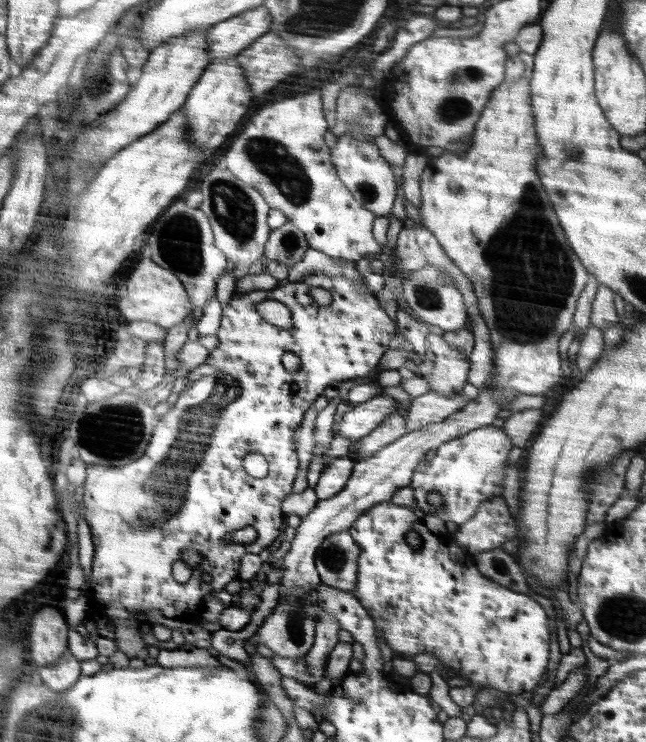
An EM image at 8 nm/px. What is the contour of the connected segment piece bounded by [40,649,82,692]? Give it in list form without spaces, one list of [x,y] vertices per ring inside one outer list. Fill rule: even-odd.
[[[70,649],[64,655],[65,658],[61,658],[58,663],[42,666],[42,672],[40,672],[44,682],[56,692],[66,692],[82,675],[81,663],[71,656]]]

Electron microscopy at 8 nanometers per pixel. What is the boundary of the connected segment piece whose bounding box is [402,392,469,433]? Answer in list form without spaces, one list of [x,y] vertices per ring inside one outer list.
[[[426,392],[418,398],[411,398],[410,406],[405,412],[405,432],[422,431],[435,423],[440,423],[450,415],[462,410],[469,398],[464,394],[446,397],[437,393]]]

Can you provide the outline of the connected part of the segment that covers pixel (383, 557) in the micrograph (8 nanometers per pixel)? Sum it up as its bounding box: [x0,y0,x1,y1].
[346,503,550,694]

